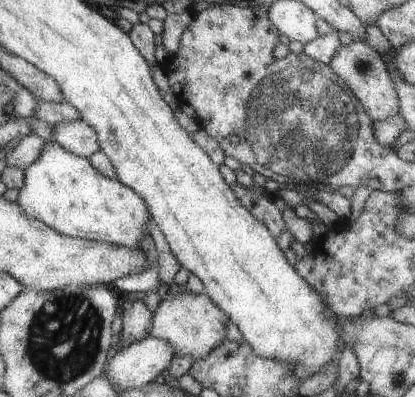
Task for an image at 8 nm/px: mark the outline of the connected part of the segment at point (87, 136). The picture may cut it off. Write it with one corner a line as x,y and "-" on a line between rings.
83,120
59,123
48,140
60,144
66,151
88,159
100,149
98,134

